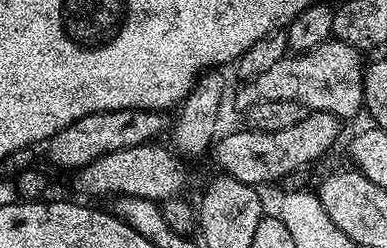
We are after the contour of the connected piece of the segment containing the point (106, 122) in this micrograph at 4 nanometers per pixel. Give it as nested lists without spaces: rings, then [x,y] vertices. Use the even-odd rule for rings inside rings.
[[[120,109],[119,111],[101,111],[88,113],[88,117],[80,117],[80,121],[72,121],[60,133],[48,140],[50,159],[58,167],[67,167],[70,173],[87,167],[92,161],[104,157],[108,153],[116,153],[120,149],[132,149],[141,143],[149,143],[159,138],[162,130],[167,130],[167,116],[160,111],[144,109]]]

